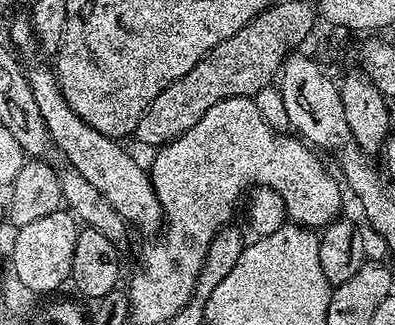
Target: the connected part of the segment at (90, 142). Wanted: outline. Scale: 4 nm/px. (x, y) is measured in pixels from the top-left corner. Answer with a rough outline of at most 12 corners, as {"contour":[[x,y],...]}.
{"contour":[[53,67],[32,94],[65,163],[127,225],[157,233],[150,173],[67,102]]}

